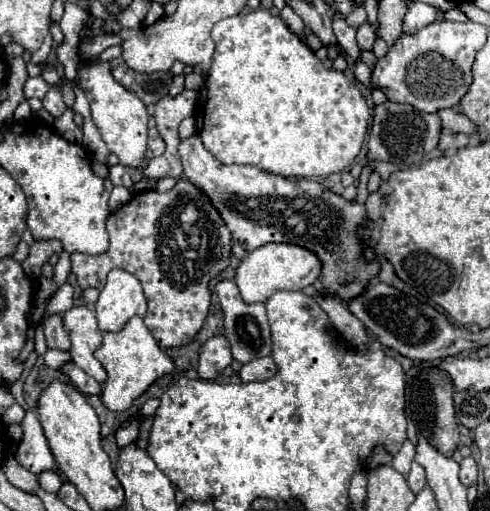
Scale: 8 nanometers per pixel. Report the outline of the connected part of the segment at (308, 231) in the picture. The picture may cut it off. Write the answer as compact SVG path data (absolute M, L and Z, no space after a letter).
M197 134L179 142L179 156L183 162L183 178L199 186L211 198L231 230L233 242L243 244L247 252L269 242L299 244L315 252L323 262L323 288L337 292L345 300L359 296L379 272L377 262L361 262L363 242L359 240L359 230L365 222L363 204L343 200L313 180L287 180L255 166L221 164L209 150L205 150Z

